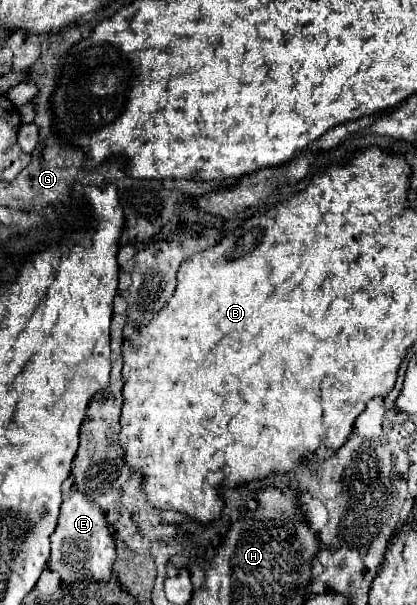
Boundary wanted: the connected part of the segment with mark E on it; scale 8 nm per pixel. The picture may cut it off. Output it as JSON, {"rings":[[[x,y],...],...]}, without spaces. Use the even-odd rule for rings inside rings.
{"rings":[[[78,489],[70,491],[70,497],[62,503],[58,527],[52,535],[52,555],[50,569],[60,573],[62,581],[74,581],[82,575],[90,575],[96,581],[108,581],[112,575],[112,565],[116,559],[116,545],[106,523],[104,511]]]}

